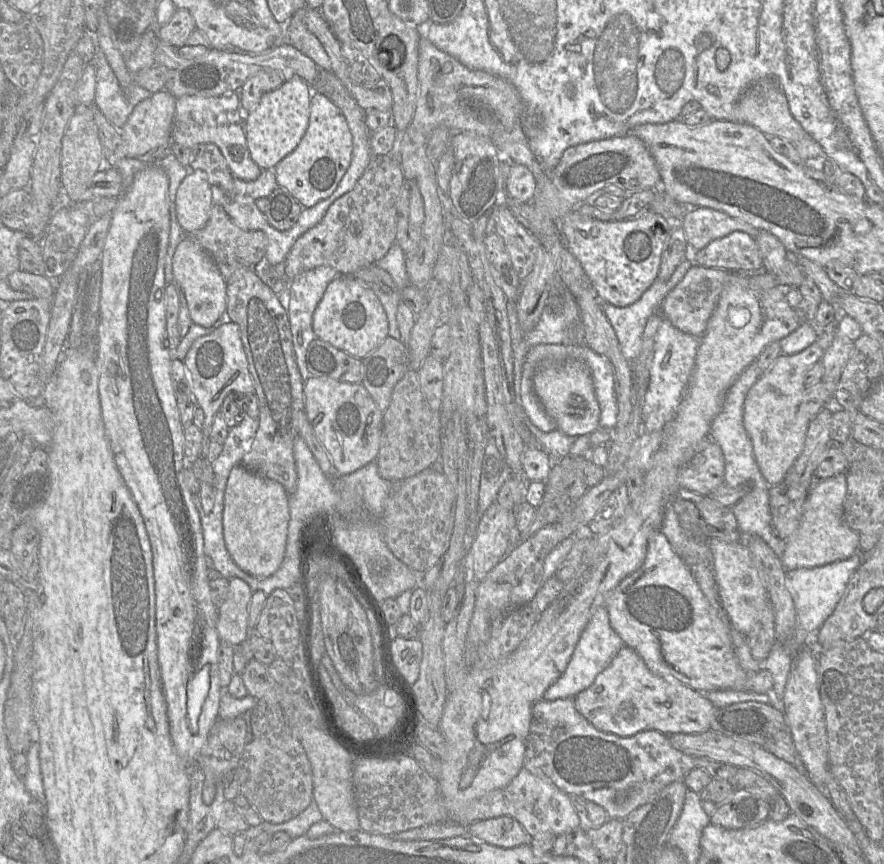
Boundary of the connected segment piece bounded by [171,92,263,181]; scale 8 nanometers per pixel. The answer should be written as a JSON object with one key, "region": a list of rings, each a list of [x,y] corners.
{"region":[[[230,92],[218,97],[182,96],[176,98],[171,142],[190,149],[202,143],[213,143],[220,149],[234,177],[254,181],[263,169],[251,158],[242,114],[238,92]]]}

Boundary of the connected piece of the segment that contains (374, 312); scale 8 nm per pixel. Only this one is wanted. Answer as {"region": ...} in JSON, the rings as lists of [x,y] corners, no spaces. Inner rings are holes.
{"region":[[[339,276],[327,286],[313,314],[317,338],[359,359],[379,347],[388,337],[388,320],[376,294],[352,276]]]}

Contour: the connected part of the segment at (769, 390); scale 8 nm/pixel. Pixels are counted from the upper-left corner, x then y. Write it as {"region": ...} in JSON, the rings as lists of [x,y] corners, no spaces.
{"region":[[[835,322],[823,331],[818,330],[817,340],[803,351],[793,354],[781,354],[773,365],[748,391],[743,408],[743,422],[752,445],[757,465],[766,482],[773,486],[781,483],[801,454],[809,418],[802,412],[805,391],[804,376],[809,368],[822,360],[826,350],[835,337]]]}

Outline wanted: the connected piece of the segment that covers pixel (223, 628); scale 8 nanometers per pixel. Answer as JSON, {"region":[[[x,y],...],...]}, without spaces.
{"region":[[[229,579],[226,597],[218,604],[216,629],[220,641],[237,646],[253,632],[248,626],[252,594],[252,589],[243,580]]]}

